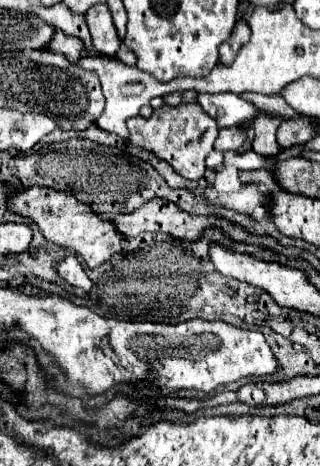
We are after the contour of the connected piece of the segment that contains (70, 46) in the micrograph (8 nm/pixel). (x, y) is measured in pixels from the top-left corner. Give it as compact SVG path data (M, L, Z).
M56 31L54 39L48 45L48 49L54 49L56 53L66 55L72 63L78 63L78 59L82 57L82 51L84 51L84 43L80 39L76 39L76 37L64 35L62 31Z

